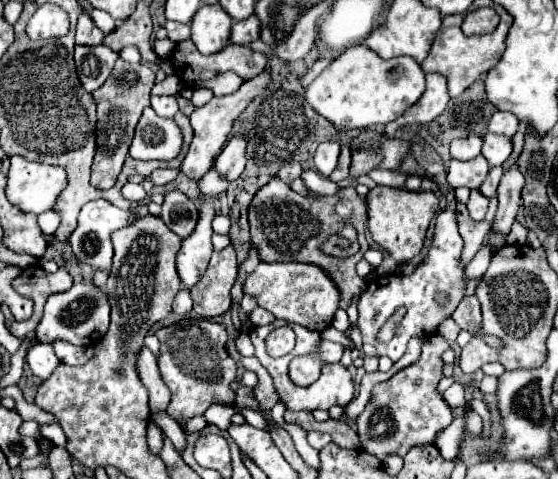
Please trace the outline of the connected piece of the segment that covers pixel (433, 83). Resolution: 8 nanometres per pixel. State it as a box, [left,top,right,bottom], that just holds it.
[384,74,450,136]

